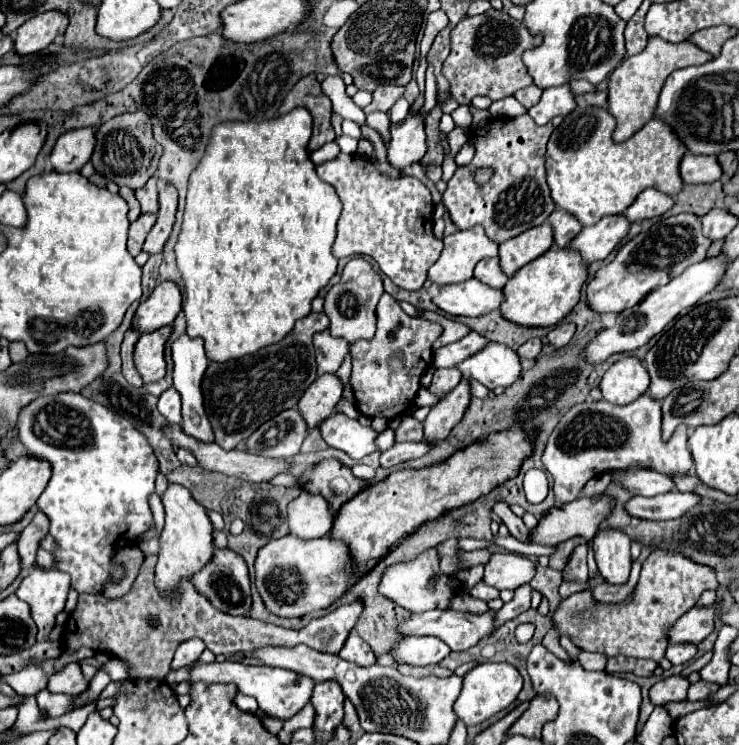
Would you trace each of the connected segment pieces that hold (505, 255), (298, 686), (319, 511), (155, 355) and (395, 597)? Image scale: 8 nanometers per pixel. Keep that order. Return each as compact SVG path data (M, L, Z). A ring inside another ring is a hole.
M549 222L541 224L539 228L531 228L499 246L501 268L511 278L519 268L545 254L551 246L553 246L553 228Z
M213 662L213 664L193 664L191 668L191 682L197 680L211 680L211 682L233 682L243 694L253 696L259 704L259 710L263 710L267 716L277 720L289 720L293 718L303 706L309 702L313 686L311 680L303 680L303 676L283 670L283 668L271 668L271 666L245 666L241 662Z
M301 492L295 500L289 502L291 534L303 540L327 536L333 528L333 520L335 514L329 510L329 504L323 496Z
M163 326L155 332L141 334L135 344L135 366L143 376L143 382L159 382L165 376L165 342L169 340L173 326Z
M431 548L431 552L423 552L423 556L417 556L411 564L397 564L397 566L387 568L387 572L383 574L383 580L379 584L379 592L409 612L427 612L427 610L435 610L435 608L449 608L449 602L455 596L449 576L443 574L439 568L439 554L435 548ZM431 578L437 578L437 584L433 590L427 588L427 582Z

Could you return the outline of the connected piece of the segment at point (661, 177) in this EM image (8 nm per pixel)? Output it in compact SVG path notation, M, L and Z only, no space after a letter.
M575 108L553 130L547 144L547 182L555 206L571 212L583 226L593 226L605 216L621 214L623 208L627 208L627 204L631 204L631 200L635 200L635 196L639 196L639 192L643 192L645 188L655 188L669 196L677 196L683 190L679 162L685 156L687 148L681 144L681 140L677 140L677 134L671 132L669 124L665 124L659 118L653 118L639 130L639 134L635 134L623 144L613 142L613 130L615 118L609 114L607 108Z

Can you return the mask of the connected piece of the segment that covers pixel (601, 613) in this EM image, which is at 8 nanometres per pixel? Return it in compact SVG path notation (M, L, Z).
M651 552L643 562L641 578L635 588L633 600L621 604L597 604L591 592L579 592L563 600L553 622L559 626L561 634L569 634L571 642L587 652L599 652L605 656L631 656L631 658L651 658L661 662L667 648L667 628L675 624L685 612L689 612L705 590L717 590L715 572L703 568L703 564L691 564L685 556L677 552Z

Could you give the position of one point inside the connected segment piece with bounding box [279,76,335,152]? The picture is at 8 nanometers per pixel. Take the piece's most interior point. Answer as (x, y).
(307, 94)

